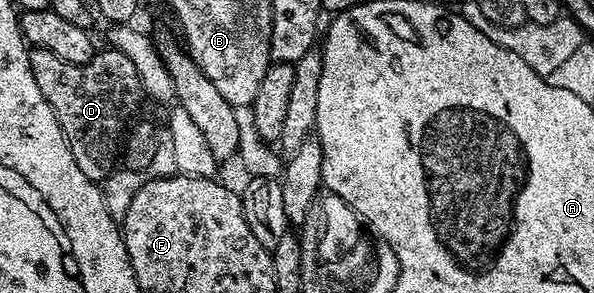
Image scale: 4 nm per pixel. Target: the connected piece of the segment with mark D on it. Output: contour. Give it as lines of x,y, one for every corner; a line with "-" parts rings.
31,47
27,56
29,57
29,69
33,69
33,81
37,81
37,89
41,89
41,97
45,97
45,101
49,101
53,109
61,125
61,133
73,153
73,161
77,161
81,173
85,173
89,181
102,184
103,180
108,179
112,171
116,170
121,159
121,148
125,142
129,124
136,118
134,115
139,102
145,99
143,81
137,73
137,65
133,65
129,57
119,55
117,59
119,75
86,75
88,72
84,68
73,65
69,61
61,61
61,57
57,57
57,53
53,53
50,49

